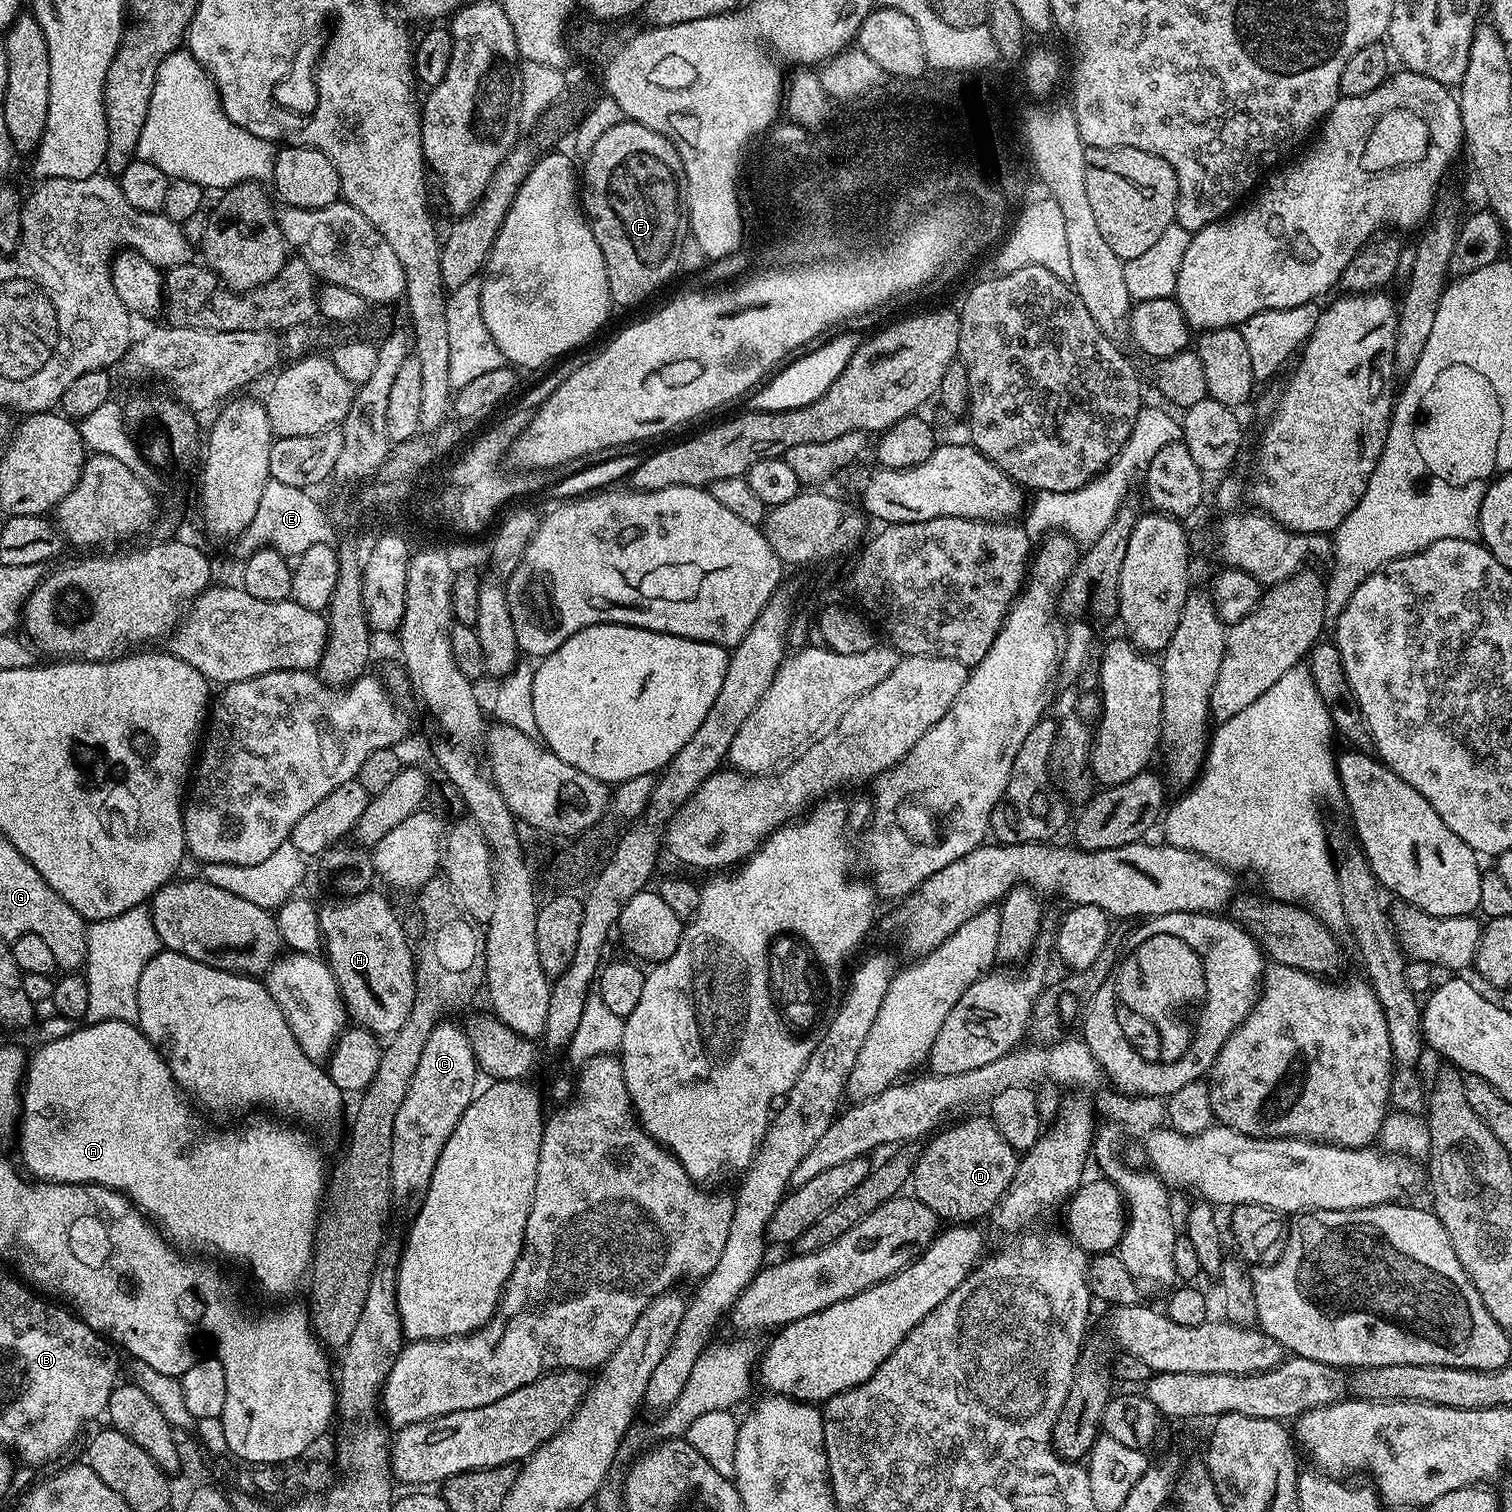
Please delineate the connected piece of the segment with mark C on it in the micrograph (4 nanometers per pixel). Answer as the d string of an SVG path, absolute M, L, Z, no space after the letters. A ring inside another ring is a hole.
M444 1018L430 1030L418 1070L414 1070L414 1078L410 1078L410 1090L406 1090L398 1118L394 1118L390 1170L392 1191L397 1197L408 1196L411 1192L422 1194L428 1188L442 1146L446 1146L450 1134L454 1134L454 1126L458 1126L458 1118L466 1114L466 1106L478 1095L478 1069L468 1033L461 1025L459 1028L451 1022Z

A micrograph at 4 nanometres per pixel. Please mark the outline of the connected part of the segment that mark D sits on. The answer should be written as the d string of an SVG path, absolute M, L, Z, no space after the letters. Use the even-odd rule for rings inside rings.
M987 1115L972 1116L953 1128L947 1128L937 1131L927 1141L929 1144L925 1146L924 1153L915 1157L910 1173L911 1193L917 1200L930 1206L930 1210L934 1210L934 1214L941 1221L948 1220L944 1222L955 1222L960 1226L969 1222L980 1222L976 1220L982 1219L983 1216L985 1219L991 1213L1016 1177L1018 1153L1012 1149L1010 1142L1006 1142L1006 1138L1002 1138L1002 1134L998 1134L994 1122Z

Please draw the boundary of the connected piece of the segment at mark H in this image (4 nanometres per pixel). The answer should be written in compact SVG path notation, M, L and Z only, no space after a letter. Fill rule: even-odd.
M376 891L332 898L329 904L321 903L318 909L322 952L338 982L351 1023L373 1032L377 1038L388 1038L410 1018L414 1006L416 961L413 945L412 948L408 945L391 902Z

